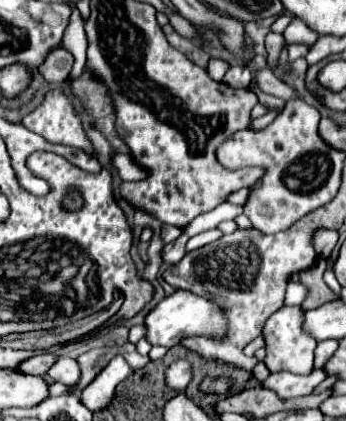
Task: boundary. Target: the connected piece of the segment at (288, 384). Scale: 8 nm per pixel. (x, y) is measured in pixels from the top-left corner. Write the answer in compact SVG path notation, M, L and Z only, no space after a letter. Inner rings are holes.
M315 369L307 377L293 375L293 373L287 373L287 371L279 371L279 373L271 373L269 379L263 383L263 387L275 389L279 393L279 397L289 399L289 397L301 397L301 395L313 393L313 389L321 381L325 381L325 377L327 377L325 369Z

